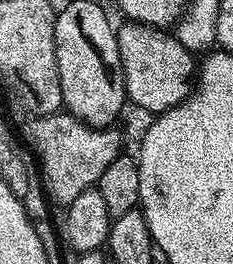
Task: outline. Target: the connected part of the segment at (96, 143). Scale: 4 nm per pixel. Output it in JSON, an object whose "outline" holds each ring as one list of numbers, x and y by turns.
{"outline":[[68,111,52,112,46,116,30,115,29,121,22,126,20,135,25,135,24,143,29,143,28,151,37,155,37,164,41,183,45,189,45,195,54,205,67,206,71,202,75,202,75,198,79,198,79,194,83,194,88,188,94,187,99,182,99,178,103,174,103,170,107,170,107,166,111,166,111,162,115,162,115,158,122,155,121,136,116,132,116,127,93,128,90,124,84,124,77,116,70,116]]}

